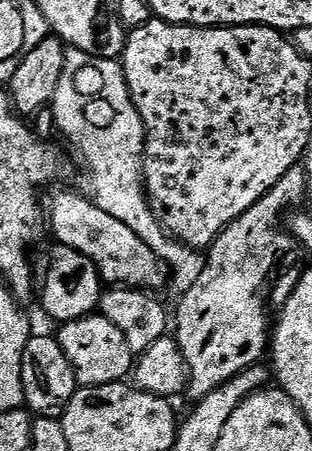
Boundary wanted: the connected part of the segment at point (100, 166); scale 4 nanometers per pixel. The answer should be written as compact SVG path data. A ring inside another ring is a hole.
M71 51L66 54L63 63L63 74L55 88L55 125L67 136L67 141L79 152L83 165L87 168L87 185L90 196L97 207L113 219L121 219L125 227L130 227L137 239L144 241L159 256L160 261L169 270L169 285L178 291L197 283L205 264L204 258L190 245L175 240L159 226L150 207L147 205L147 194L143 187L143 124L141 115L137 115L137 107L127 90L123 78L123 67L118 60L106 57L91 57L87 53Z

